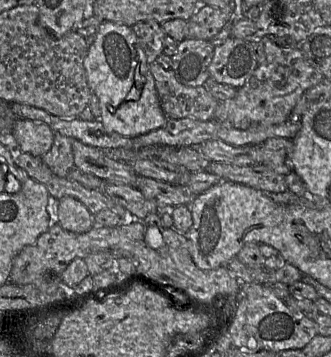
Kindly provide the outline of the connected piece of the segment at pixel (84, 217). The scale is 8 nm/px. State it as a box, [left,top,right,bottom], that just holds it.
[58,196,94,233]

